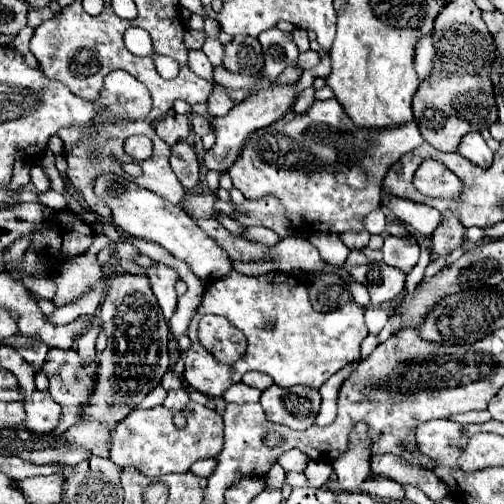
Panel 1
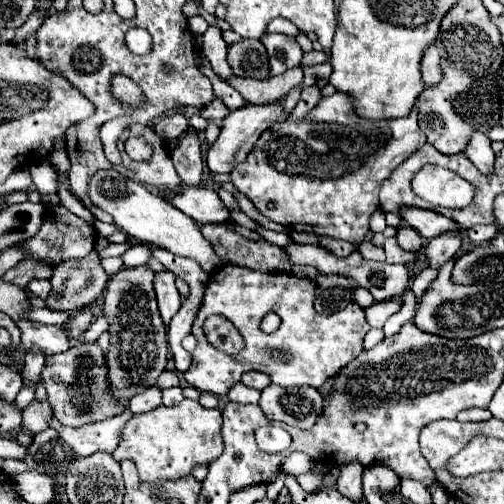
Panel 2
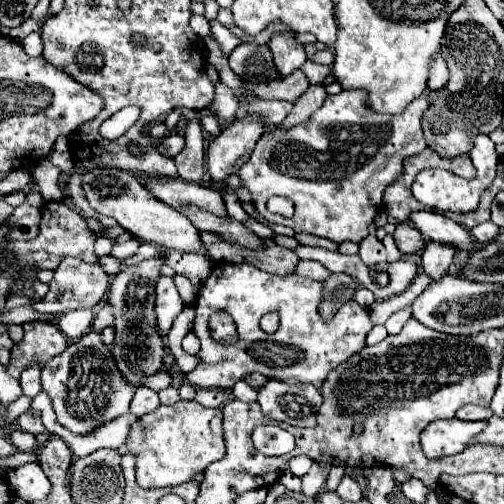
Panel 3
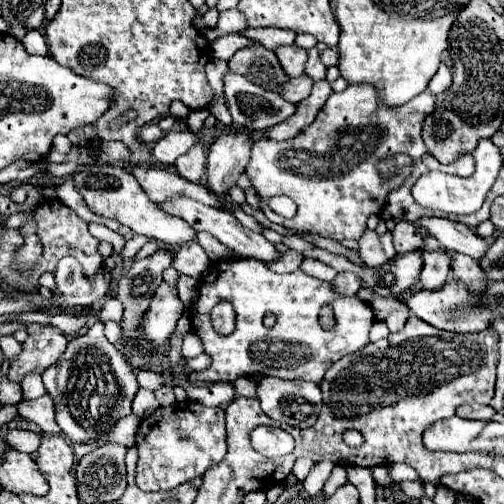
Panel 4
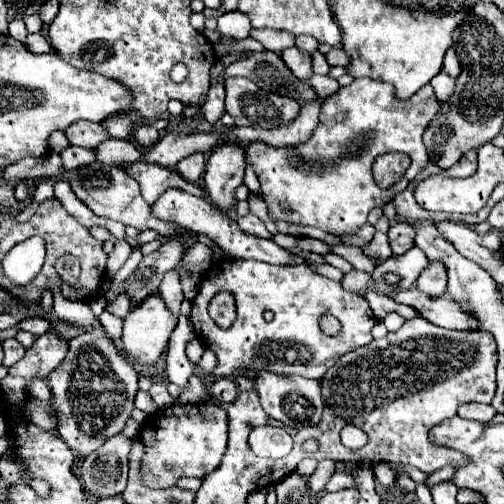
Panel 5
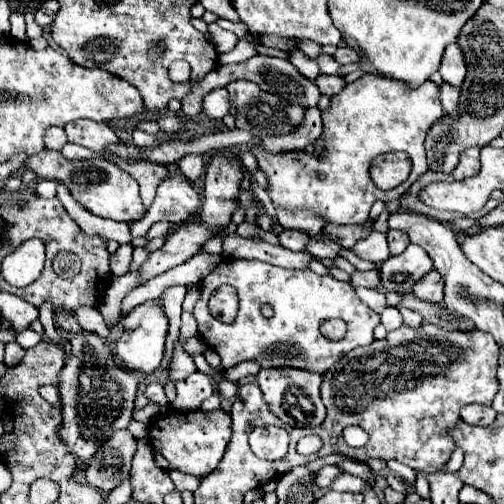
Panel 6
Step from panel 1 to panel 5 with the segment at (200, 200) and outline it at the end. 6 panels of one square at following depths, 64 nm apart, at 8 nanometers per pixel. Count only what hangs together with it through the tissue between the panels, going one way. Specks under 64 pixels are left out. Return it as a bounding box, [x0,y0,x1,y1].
[126,162,206,204]

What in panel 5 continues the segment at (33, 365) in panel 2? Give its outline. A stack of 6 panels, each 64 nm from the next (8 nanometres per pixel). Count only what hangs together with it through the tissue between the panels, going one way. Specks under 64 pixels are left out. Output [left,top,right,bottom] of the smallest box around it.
[28,380,52,400]

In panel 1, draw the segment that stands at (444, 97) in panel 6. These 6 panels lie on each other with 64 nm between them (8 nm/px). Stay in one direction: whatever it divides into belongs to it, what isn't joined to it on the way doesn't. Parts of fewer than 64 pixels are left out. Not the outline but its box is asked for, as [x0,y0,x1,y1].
[414,34,436,80]

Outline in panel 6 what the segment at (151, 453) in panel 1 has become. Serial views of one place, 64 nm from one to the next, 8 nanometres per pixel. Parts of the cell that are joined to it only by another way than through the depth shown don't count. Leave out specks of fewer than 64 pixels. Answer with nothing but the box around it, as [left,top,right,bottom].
[150,410,230,476]

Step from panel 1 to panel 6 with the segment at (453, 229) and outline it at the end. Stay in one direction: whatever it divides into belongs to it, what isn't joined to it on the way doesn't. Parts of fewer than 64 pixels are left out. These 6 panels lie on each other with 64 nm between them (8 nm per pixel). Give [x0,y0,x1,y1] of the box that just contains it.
[414,270,444,304]

